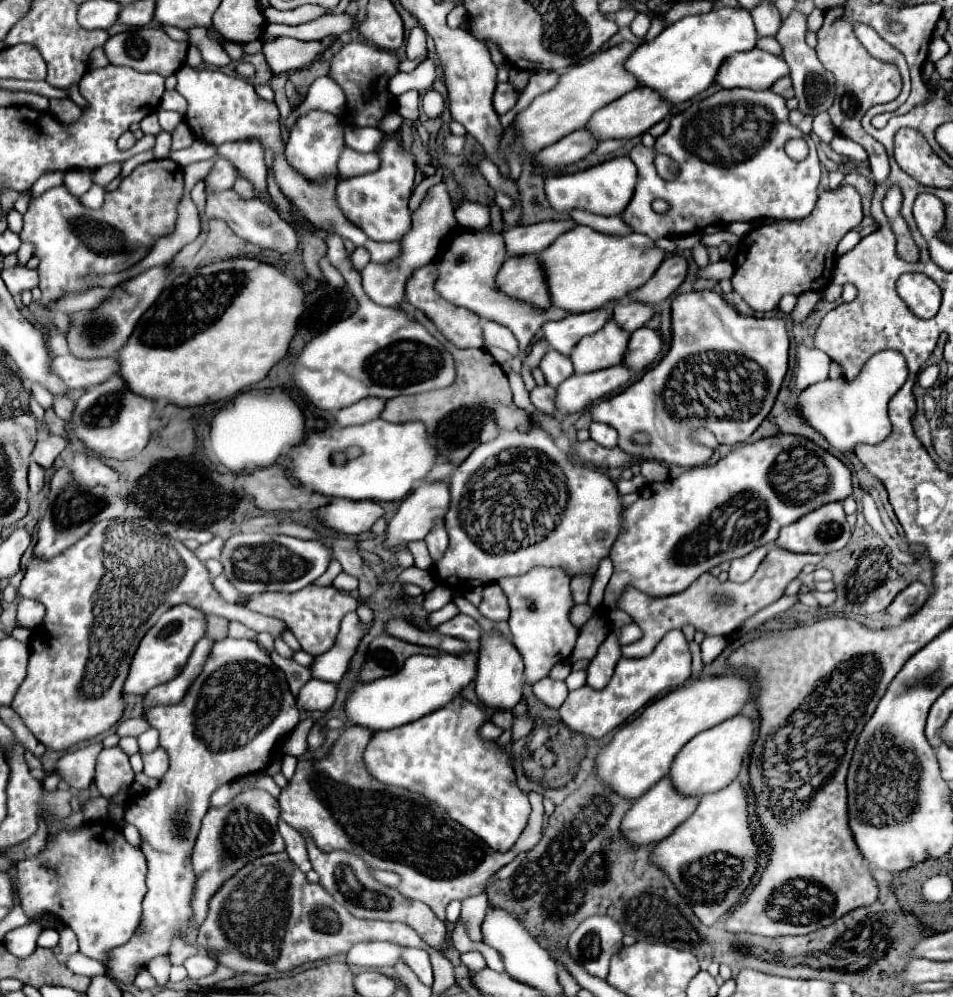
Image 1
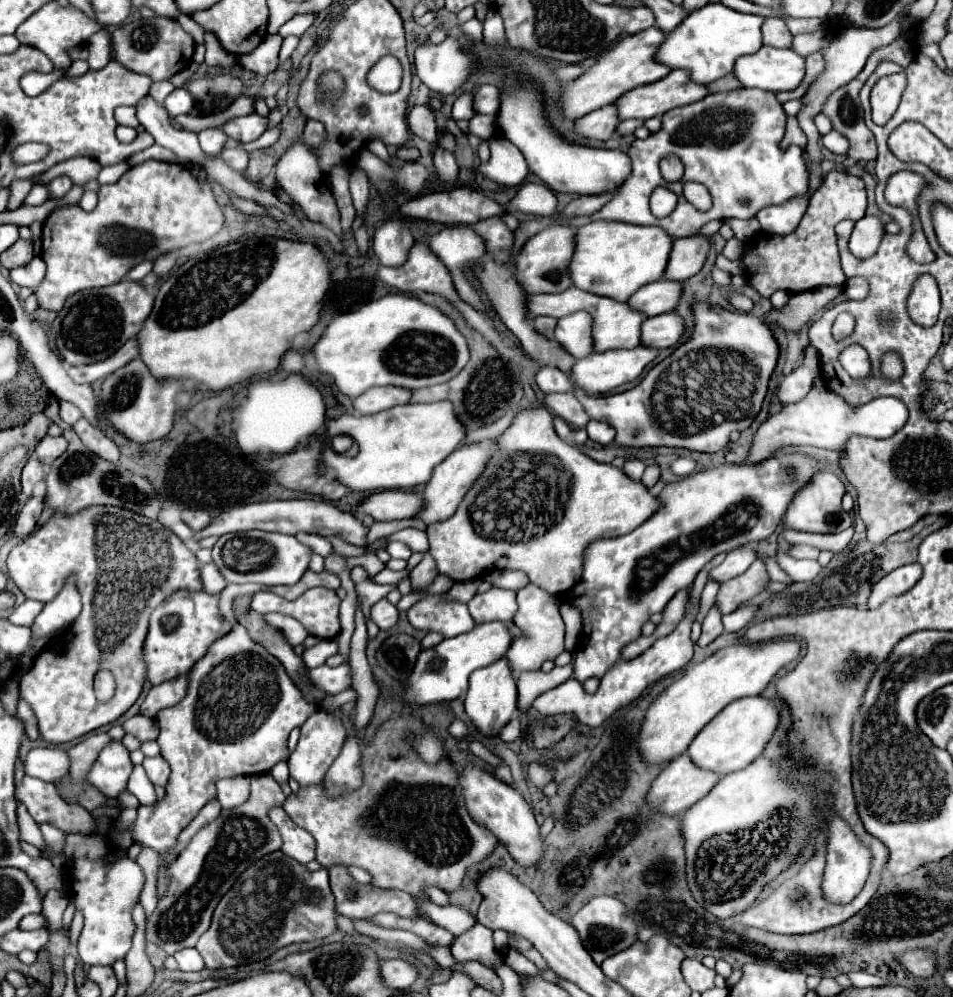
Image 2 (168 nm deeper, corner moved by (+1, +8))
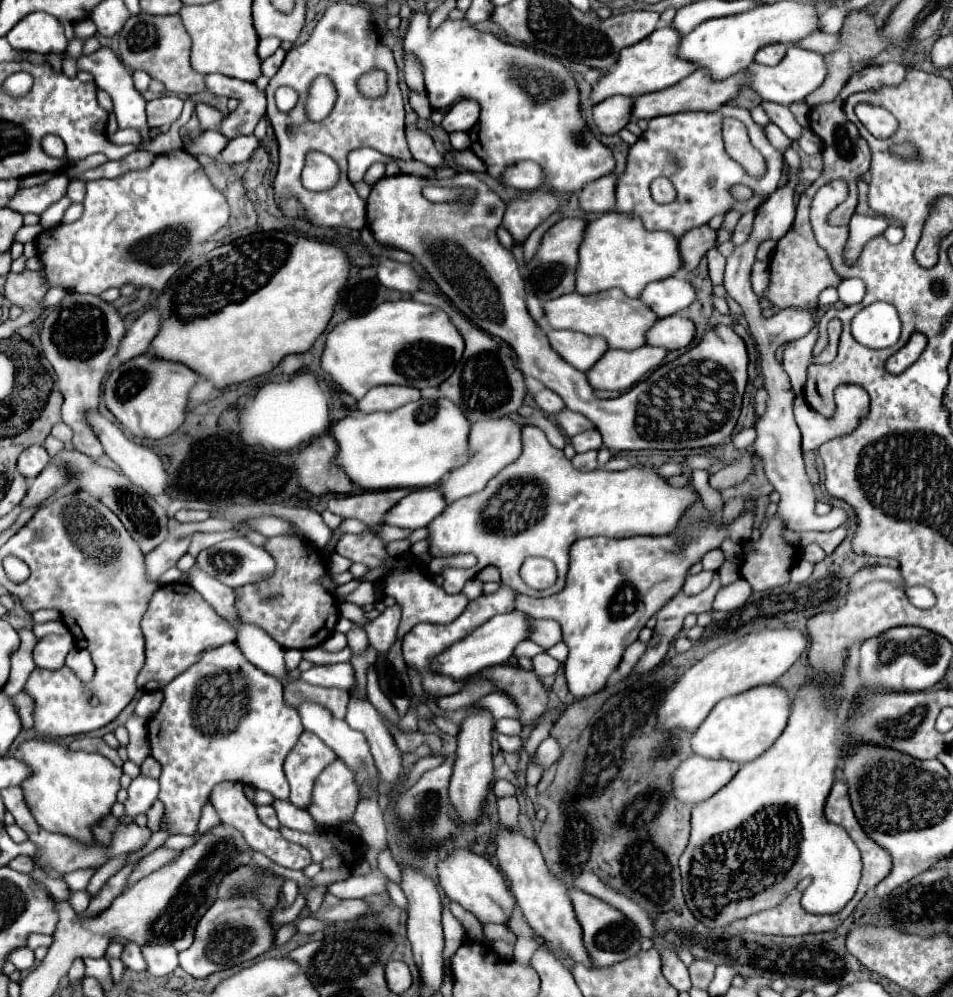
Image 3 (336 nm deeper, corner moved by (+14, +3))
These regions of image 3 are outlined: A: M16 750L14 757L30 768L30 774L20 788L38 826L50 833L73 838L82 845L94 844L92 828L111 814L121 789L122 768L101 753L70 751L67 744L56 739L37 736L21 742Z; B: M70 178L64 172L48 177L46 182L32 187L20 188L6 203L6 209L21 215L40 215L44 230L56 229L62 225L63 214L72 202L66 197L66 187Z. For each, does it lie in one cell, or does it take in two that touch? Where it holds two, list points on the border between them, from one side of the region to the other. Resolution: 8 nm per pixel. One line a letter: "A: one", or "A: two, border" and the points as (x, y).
A: one
B: two, border (65, 197), (62, 196), (54, 201), (39, 214)

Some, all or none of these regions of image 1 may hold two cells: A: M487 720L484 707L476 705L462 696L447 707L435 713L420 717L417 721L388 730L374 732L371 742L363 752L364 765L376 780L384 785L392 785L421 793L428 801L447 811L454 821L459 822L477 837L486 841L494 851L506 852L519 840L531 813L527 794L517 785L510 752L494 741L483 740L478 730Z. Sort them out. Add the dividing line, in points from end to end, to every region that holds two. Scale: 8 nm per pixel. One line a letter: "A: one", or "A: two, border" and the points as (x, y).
A: one

